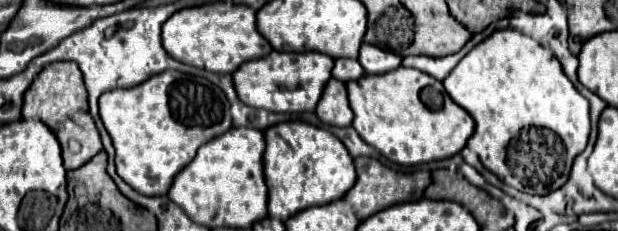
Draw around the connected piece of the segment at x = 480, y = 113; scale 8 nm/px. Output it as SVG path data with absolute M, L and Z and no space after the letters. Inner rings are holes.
M505 28L493 32L479 42L443 80L449 96L465 108L475 120L475 132L467 146L477 152L483 166L491 170L507 186L513 186L527 194L549 194L565 184L571 172L571 164L577 154L587 146L589 138L589 100L585 100L565 76L559 60L537 44L537 40L521 34L519 30Z

